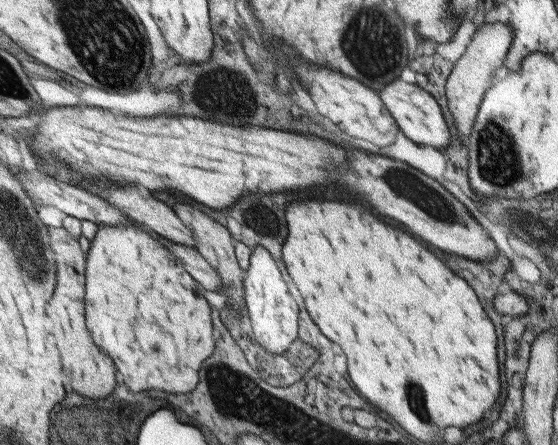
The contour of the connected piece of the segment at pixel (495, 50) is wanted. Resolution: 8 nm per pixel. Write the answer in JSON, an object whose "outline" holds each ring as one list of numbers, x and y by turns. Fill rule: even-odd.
{"outline":[[498,22,482,23,480,27,473,32,472,39,465,48,464,54,452,64,452,69,444,85,448,110,457,128,457,133,461,135,463,141,469,139,477,107,479,107,479,103,483,99,485,90,492,84,497,69,503,68,504,59,513,37,509,24,503,25,503,23]]}

